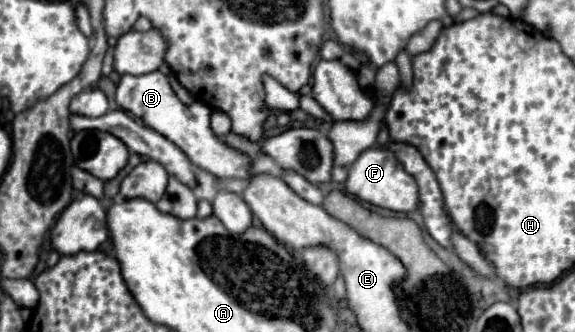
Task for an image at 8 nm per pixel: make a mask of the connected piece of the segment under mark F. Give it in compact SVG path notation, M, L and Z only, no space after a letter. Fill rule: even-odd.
M372 147L366 149L350 167L348 179L346 179L346 191L356 195L358 199L364 199L372 205L390 209L390 211L400 211L400 213L410 213L420 207L418 203L418 183L412 175L406 175L402 163L398 163L396 155L388 149L382 147Z

